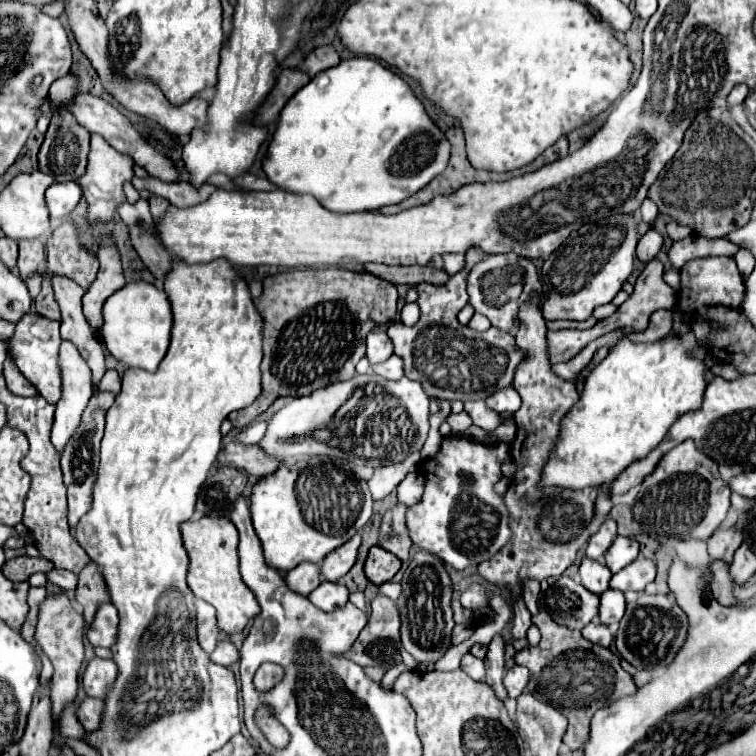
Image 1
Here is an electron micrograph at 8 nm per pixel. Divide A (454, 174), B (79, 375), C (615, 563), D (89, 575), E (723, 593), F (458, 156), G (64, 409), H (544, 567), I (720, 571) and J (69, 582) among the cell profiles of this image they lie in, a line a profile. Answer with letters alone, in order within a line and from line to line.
A F
B G
C
D
E I
H
J

